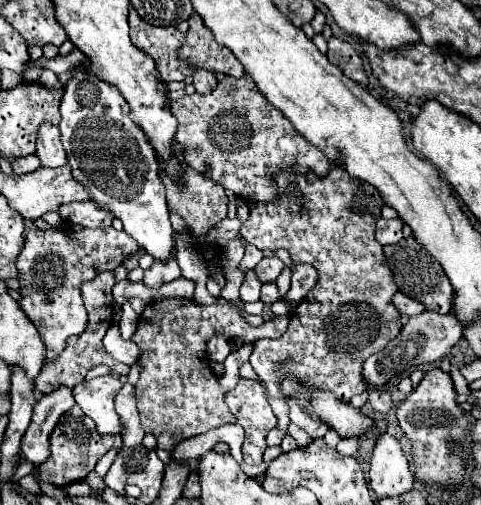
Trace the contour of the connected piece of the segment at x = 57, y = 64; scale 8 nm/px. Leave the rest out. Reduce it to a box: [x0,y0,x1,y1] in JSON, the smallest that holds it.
[32,47,86,75]

